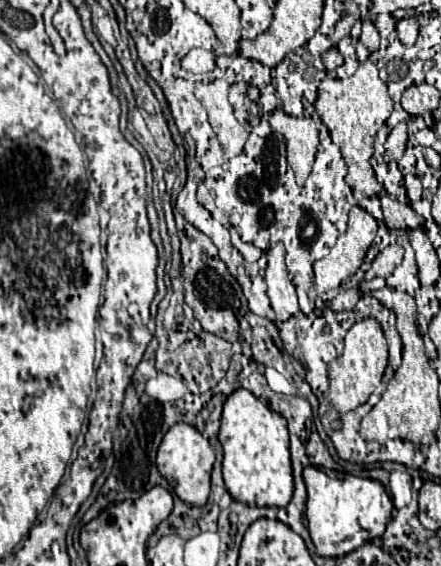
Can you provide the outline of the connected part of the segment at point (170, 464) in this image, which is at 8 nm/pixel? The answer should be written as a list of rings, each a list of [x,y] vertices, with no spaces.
[[[178,422],[164,434],[158,448],[158,456],[156,456],[156,466],[160,474],[166,480],[170,480],[170,486],[174,488],[176,496],[182,502],[190,506],[204,506],[208,502],[212,464],[214,464],[214,450],[194,426]]]

